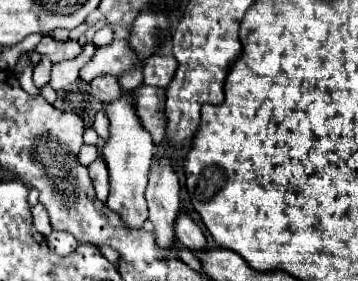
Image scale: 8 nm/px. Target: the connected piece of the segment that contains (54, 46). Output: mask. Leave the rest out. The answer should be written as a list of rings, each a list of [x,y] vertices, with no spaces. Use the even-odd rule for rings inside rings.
[[[42,37],[42,41],[36,45],[36,51],[40,55],[50,57],[52,63],[60,63],[60,61],[68,61],[68,59],[76,59],[82,51],[82,47],[78,45],[78,41],[68,39],[68,41],[56,41],[52,37]]]

